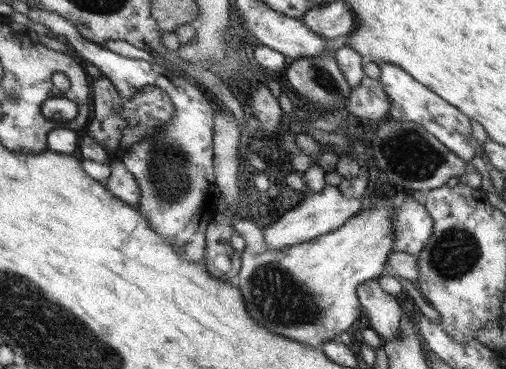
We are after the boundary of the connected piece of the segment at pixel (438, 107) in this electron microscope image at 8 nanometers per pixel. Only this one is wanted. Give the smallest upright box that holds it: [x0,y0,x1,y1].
[379,63,479,162]

